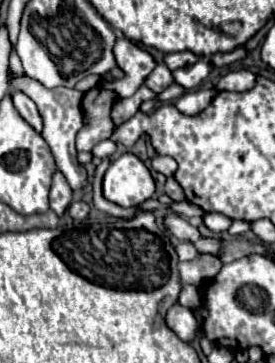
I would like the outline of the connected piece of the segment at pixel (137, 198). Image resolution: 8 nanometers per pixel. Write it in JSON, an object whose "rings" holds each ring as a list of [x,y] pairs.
{"rings":[[[132,153],[120,155],[104,175],[104,197],[120,207],[134,207],[150,199],[154,179],[148,167]]]}

